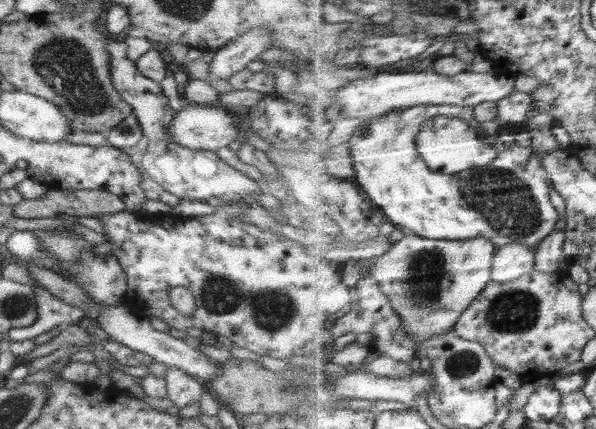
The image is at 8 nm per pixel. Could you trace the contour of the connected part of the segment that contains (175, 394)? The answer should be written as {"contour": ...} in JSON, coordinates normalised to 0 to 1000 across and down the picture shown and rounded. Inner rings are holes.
{"contour":[[[280,858],[279,888],[280,928],[292,944],[307,953],[324,937],[332,937],[346,900],[334,895],[324,876],[300,858]]]}

